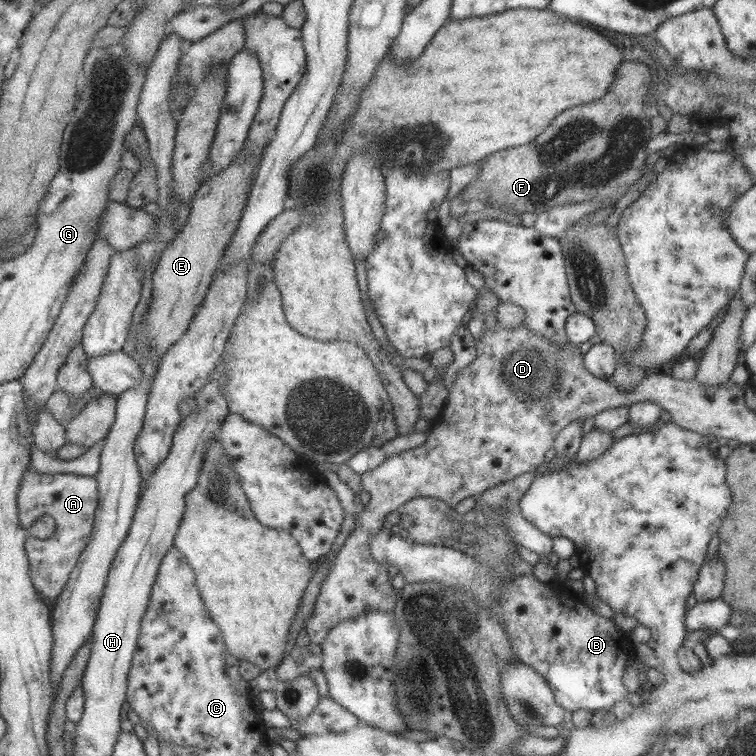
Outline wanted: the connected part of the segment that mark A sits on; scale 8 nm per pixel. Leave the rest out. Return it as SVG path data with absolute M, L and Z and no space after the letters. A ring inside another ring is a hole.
M31 470L25 471L16 496L19 526L33 528L43 514L51 516L55 523L53 534L48 538L32 531L23 542L32 586L42 599L51 603L63 590L71 569L77 563L79 553L89 540L99 496L93 476L38 474L31 473Z

